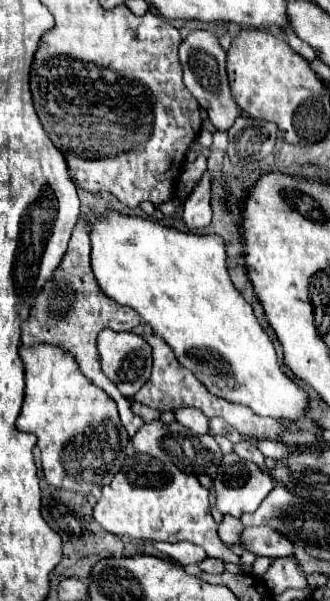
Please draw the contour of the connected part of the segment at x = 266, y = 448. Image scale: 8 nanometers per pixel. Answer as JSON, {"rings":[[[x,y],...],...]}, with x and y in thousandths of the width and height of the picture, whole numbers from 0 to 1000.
{"rings":[[[742,732],[755,742],[773,742],[779,749],[791,749],[809,762],[858,762],[870,759],[888,742],[858,742],[858,739],[833,739],[833,735],[809,735],[809,732],[791,732],[791,735],[767,735],[767,732]]]}

